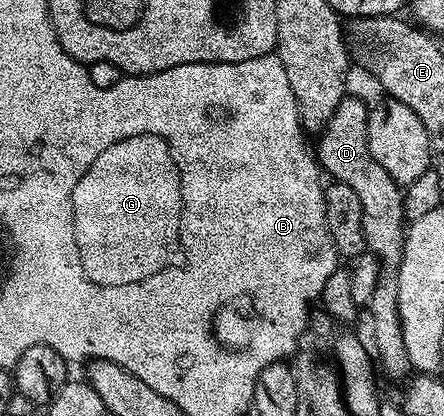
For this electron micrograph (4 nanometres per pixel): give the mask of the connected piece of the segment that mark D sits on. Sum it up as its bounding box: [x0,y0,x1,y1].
[317,94,412,377]

